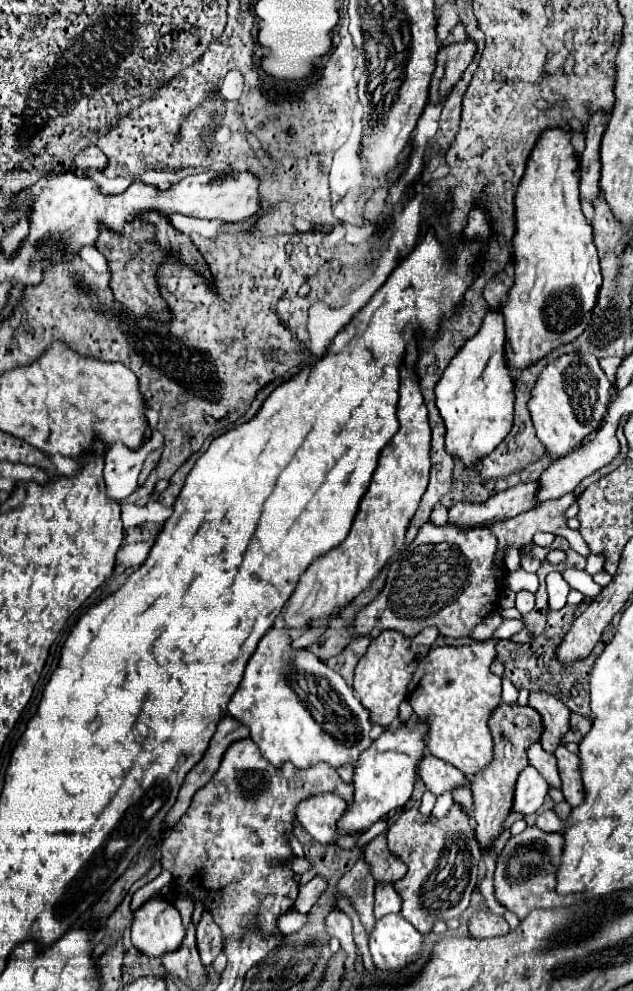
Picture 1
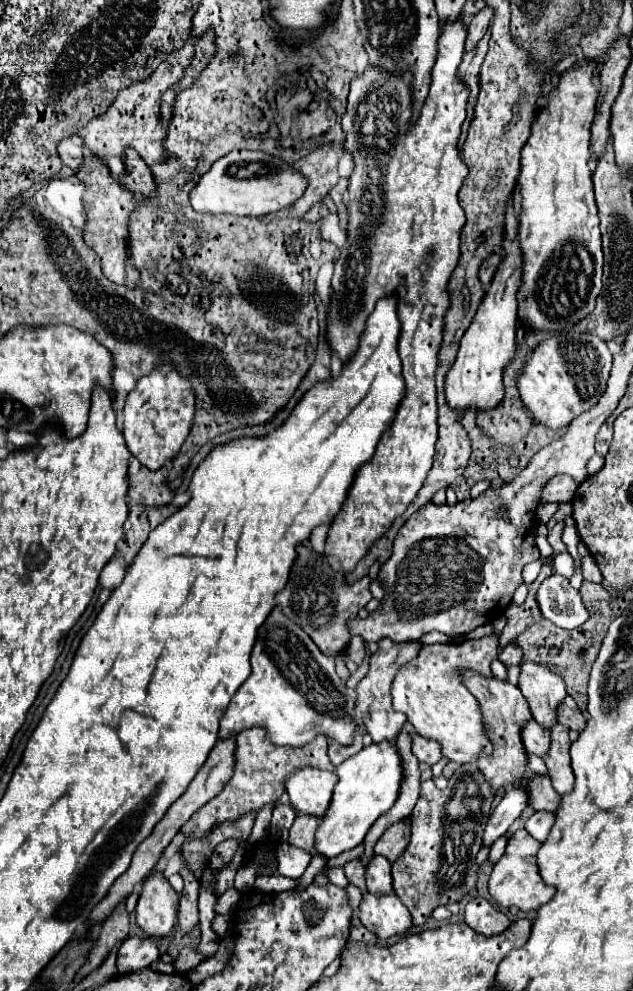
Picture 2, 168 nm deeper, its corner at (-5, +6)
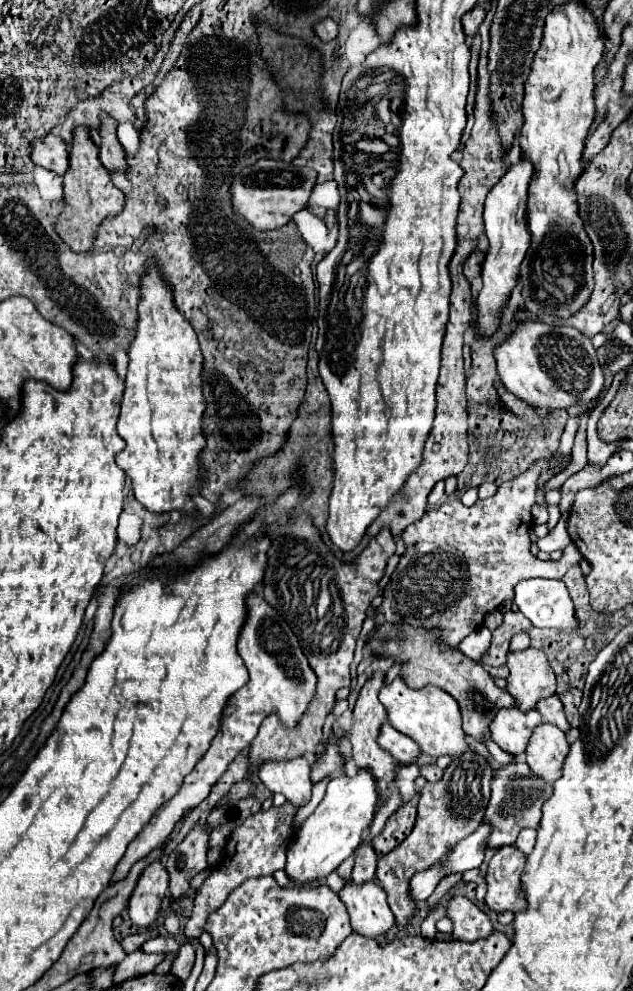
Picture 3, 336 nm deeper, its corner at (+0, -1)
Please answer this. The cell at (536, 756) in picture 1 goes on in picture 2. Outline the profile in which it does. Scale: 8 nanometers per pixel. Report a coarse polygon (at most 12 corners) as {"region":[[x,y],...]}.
{"region":[[535,720],[521,728],[525,750],[545,758],[551,736]]}

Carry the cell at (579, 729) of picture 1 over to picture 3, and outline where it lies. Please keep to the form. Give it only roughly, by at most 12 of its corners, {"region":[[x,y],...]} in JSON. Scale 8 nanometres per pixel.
{"region":[[558,695],[542,699],[536,707],[544,721],[570,731]]}

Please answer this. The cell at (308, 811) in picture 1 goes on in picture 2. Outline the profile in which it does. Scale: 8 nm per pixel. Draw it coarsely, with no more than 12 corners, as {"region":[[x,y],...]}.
{"region":[[299,768],[285,778],[297,812],[323,816],[337,776]]}

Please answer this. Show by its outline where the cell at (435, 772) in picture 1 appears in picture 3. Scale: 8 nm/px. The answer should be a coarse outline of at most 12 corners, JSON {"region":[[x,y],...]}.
{"region":[[382,725],[378,743],[400,763],[418,763],[420,745]]}

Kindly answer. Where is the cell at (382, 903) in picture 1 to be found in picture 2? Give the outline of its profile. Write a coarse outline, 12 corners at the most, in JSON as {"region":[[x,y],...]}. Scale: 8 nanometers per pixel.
{"region":[[373,854],[365,868],[369,892],[393,892],[391,862]]}

